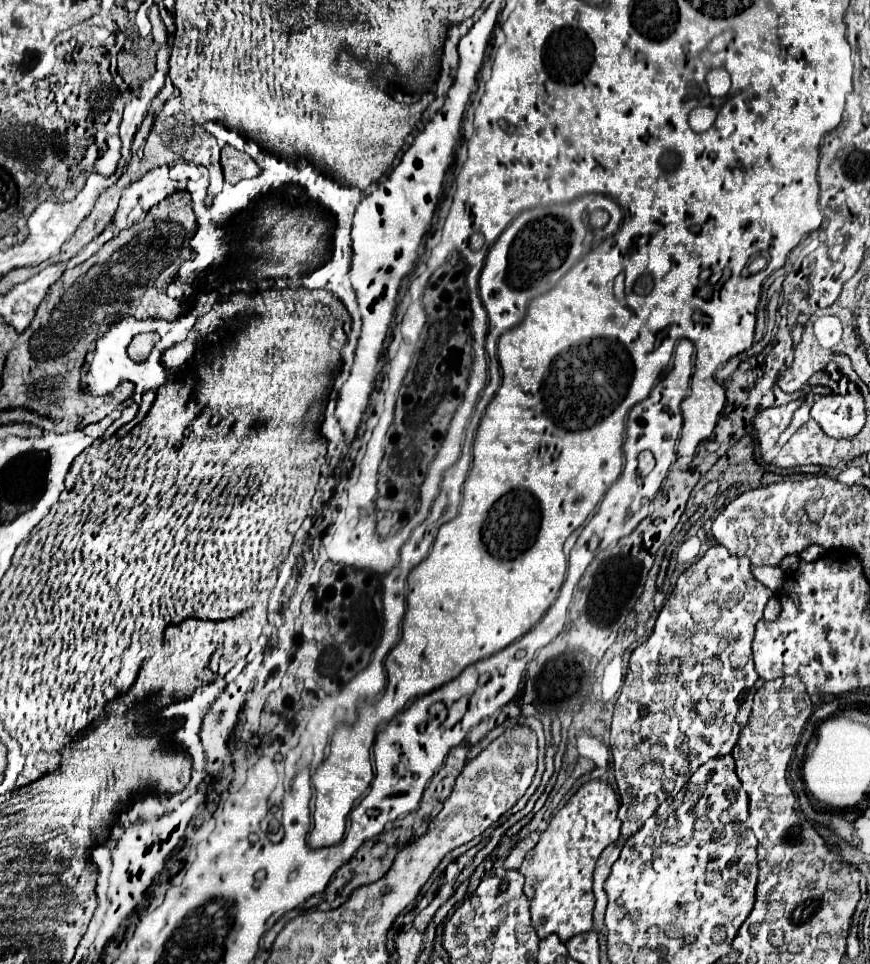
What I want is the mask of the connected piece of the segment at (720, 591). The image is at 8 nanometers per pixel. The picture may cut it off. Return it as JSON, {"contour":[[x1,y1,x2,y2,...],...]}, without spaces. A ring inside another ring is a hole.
{"contour":[[713,546,713,548,709,548,701,560,697,560,695,564,691,564,689,570,685,570,685,572,679,576,679,580,677,580,677,584,675,584,675,588,673,588,669,600,665,602,665,606,661,608,661,612,659,612,659,616,657,616,653,634,651,634,643,644,639,644,639,646,633,650,631,658,629,658,629,666,627,666,627,674,625,674,625,686,623,686,623,690,621,690,621,694,619,694,619,698,617,698,617,702,615,702,615,712,613,712,613,722,611,722,613,770,615,770,617,792,619,792,619,796,621,796,621,808,619,808,617,816,619,816,619,820,623,822,623,826,621,826,621,838,619,838,615,844,607,846,607,848,601,852,601,856,599,856,599,860,597,860,597,866,595,866,595,876,593,876,593,892,595,892,593,930,595,930,597,934,605,934,605,930,607,930,605,924,603,924,605,906,607,906,607,894,605,894,605,890,603,890,603,884,605,884,605,880,607,880,607,876,611,874,611,866,613,866,613,862,619,858,619,852,621,852,623,844,627,842,627,838,629,838,633,832,637,832,637,828,641,828,641,826,645,824,645,820,647,820,649,816,653,816,655,810,657,810,667,798,675,796,675,794,685,786,685,782,689,780,689,776,691,776,699,766,703,766,707,760,711,760,711,758,715,758,715,756,727,756,727,754,731,754,733,748,735,748,735,744,737,744,737,740,739,740,739,732,743,730,743,724,747,724,747,718,749,718,749,714,751,714,753,694,755,694,755,686,753,686,753,684,755,684,755,680,759,678,757,672,755,672,755,668,753,668,751,642,753,642,753,636,755,636,755,624,763,618,763,608,765,608,765,604,769,602,769,598,773,596,773,592,771,592,767,586,763,586,761,582,755,580,755,576,753,576,751,570,749,570,749,564,751,564,751,562,749,562,747,558,739,558,739,556,731,554,731,552,729,552,727,548,723,548,723,546]]}

